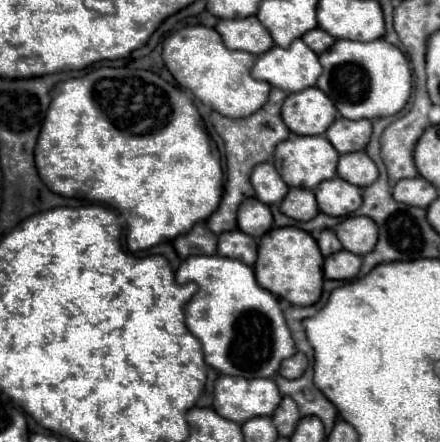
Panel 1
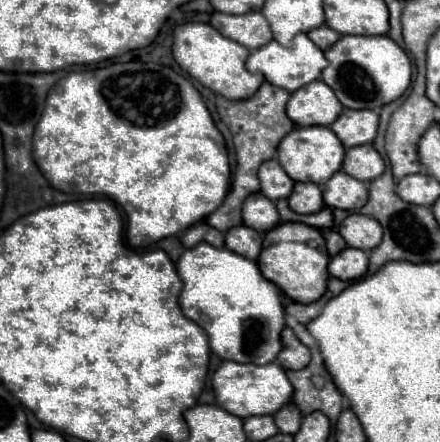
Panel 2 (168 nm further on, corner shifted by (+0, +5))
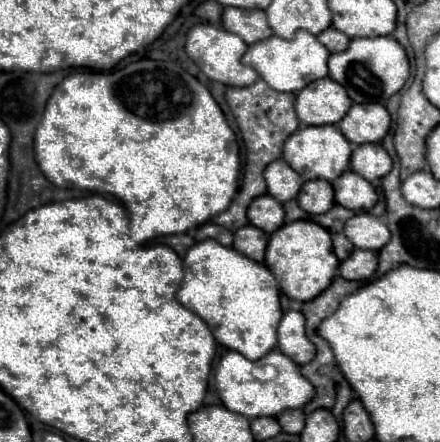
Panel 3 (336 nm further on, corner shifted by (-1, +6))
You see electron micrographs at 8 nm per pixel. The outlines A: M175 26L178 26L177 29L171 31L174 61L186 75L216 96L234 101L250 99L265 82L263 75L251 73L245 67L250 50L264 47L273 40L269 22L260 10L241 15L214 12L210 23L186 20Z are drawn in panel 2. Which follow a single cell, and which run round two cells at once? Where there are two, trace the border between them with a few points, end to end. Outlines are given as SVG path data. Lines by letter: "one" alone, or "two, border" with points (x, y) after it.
A: two, border (209, 24), (227, 38), (236, 40), (249, 50)

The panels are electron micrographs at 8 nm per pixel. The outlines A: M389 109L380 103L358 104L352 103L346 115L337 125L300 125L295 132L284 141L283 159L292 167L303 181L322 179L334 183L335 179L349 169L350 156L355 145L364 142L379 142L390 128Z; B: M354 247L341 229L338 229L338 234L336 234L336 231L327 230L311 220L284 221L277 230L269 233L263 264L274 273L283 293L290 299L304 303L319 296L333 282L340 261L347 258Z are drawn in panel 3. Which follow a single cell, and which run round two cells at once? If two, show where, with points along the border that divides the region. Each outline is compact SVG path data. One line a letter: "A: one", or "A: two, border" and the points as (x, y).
A: two, border (337, 125), (341, 133), (353, 146)
B: two, border (332, 232), (330, 236), (333, 254), (339, 261)

